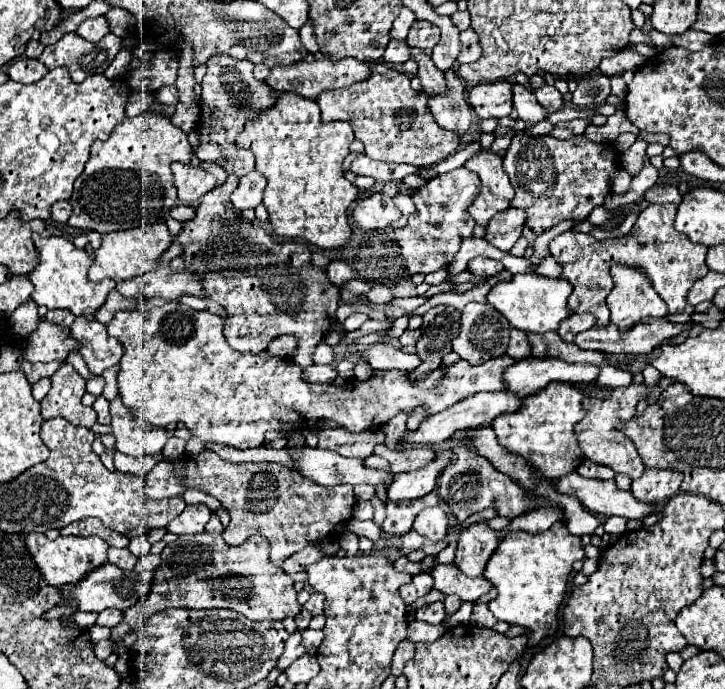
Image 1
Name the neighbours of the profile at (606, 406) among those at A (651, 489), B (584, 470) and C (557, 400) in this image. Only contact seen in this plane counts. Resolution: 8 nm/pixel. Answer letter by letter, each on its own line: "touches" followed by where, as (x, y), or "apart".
A: touches (639, 476)
B: touches (600, 464)
C: touches (575, 424)

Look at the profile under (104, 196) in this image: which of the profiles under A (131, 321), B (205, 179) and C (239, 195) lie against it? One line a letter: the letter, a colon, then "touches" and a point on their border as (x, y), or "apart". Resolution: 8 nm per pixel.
A: apart
B: touches (173, 177)
C: apart

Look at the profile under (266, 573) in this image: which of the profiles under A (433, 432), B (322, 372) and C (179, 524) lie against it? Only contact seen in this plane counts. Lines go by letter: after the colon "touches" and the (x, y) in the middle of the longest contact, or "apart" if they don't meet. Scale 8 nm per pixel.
A: apart
B: apart
C: touches (191, 533)

